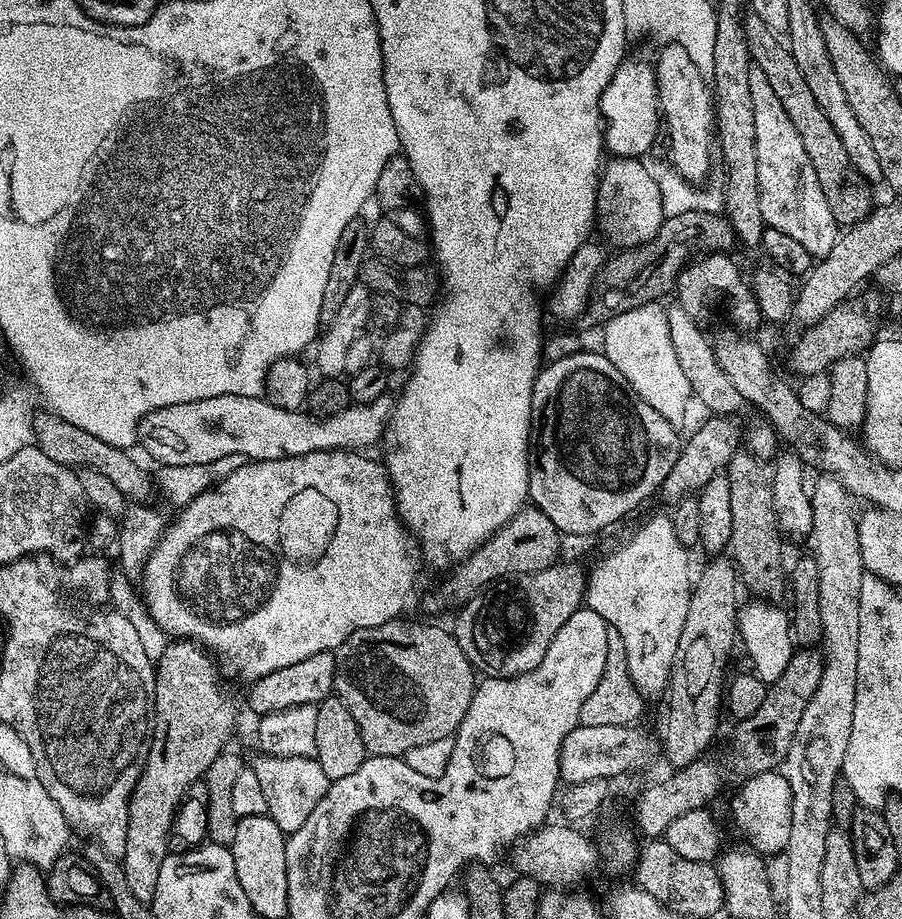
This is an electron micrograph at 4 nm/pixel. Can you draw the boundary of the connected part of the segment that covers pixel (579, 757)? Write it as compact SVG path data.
M586 726L570 730L560 751L560 779L565 785L590 782L590 778L611 781L631 768L644 764L652 756L652 740L636 726Z

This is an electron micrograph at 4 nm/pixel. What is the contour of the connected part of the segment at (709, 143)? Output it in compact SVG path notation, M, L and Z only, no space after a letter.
M665 43L654 59L656 98L663 127L671 135L669 152L675 175L704 176L714 160L714 99L709 81L694 66L690 54L677 44Z

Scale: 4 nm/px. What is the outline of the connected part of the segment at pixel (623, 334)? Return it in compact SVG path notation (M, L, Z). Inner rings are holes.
M657 302L626 310L626 314L618 314L603 325L602 332L602 351L610 362L614 362L614 370L626 378L646 406L654 406L654 410L658 410L658 414L662 414L662 418L666 418L673 428L683 429L684 419L688 416L688 403L693 403L694 397L674 352L665 305Z

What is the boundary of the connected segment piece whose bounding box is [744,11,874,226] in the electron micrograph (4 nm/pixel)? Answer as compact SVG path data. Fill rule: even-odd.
M749 11L744 18L744 33L746 34L746 46L752 55L752 63L755 68L766 74L766 82L774 90L774 94L782 101L782 110L790 117L790 123L802 138L802 147L806 155L810 157L810 166L814 166L814 174L818 174L818 186L822 186L822 195L826 198L826 206L830 206L830 214L834 214L837 225L854 225L862 219L866 219L868 213L874 207L872 201L873 185L850 162L846 150L842 146L842 138L830 126L830 118L826 118L826 110L818 106L810 86L806 86L806 78L802 78L802 70L798 70L798 62L794 62L792 49L783 39L780 40L775 31L758 18L758 14Z

